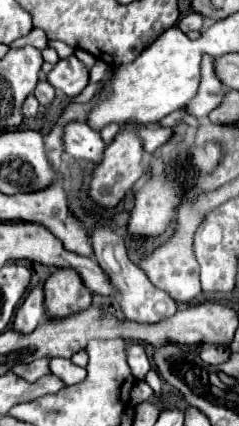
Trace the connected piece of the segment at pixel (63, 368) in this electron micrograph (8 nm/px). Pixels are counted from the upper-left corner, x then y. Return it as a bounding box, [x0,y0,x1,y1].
[49,358,87,384]

